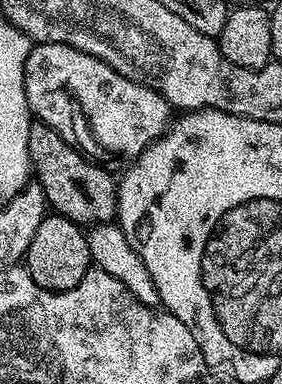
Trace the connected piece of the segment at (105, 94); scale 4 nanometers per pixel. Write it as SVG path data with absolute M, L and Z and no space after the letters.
M34 43L30 47L25 63L25 93L30 113L40 123L59 133L81 155L88 156L94 162L104 161L104 156L109 160L125 160L124 162L137 160L149 144L155 143L163 135L171 123L171 105L164 96L119 74L111 66L107 66L107 62L66 44Z

